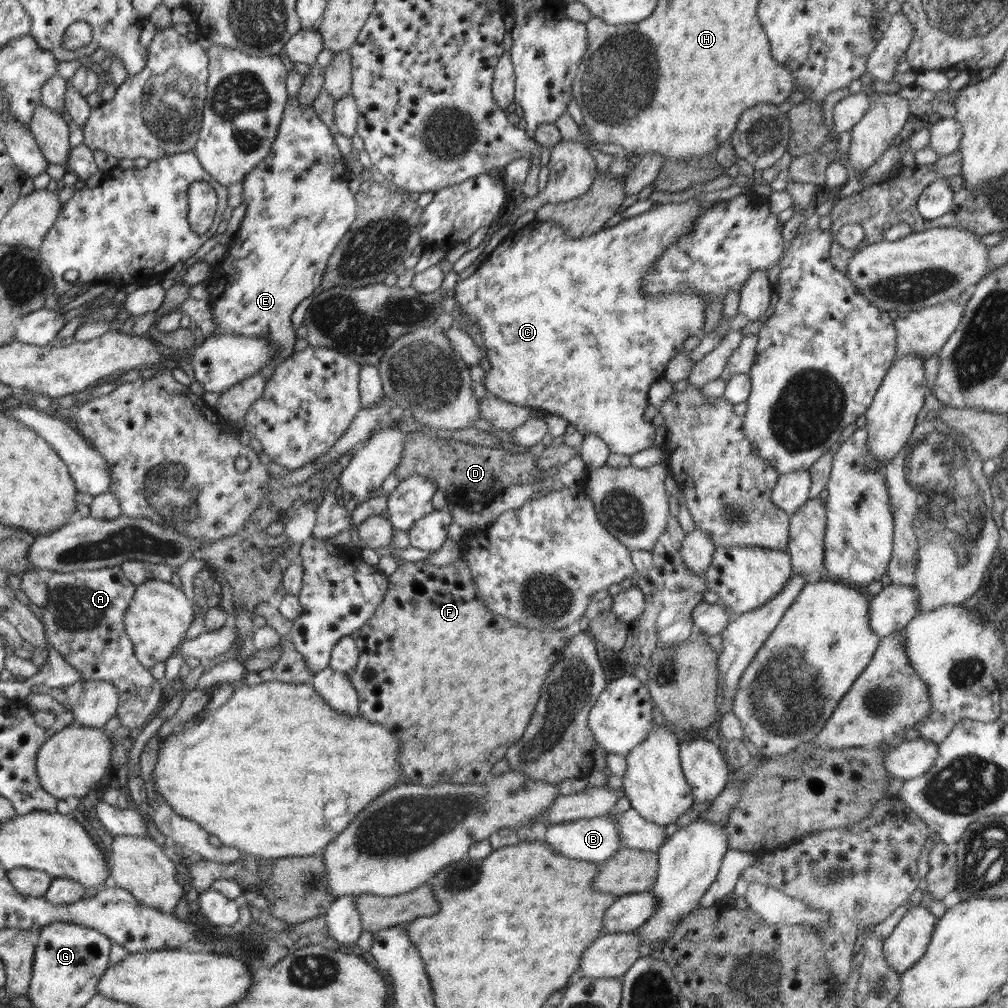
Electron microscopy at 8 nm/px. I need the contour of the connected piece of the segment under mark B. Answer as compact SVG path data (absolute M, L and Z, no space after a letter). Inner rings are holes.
M607 815L591 819L578 819L552 824L545 829L545 840L555 853L561 854L566 858L580 859L588 862L603 864L621 846L621 838L616 823Z

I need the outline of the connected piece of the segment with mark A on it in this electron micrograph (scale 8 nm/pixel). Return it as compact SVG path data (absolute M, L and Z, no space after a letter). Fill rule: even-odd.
M112 566L109 568L102 568L99 570L89 570L89 569L79 569L70 573L62 573L60 571L54 571L54 574L48 578L47 589L48 589L48 602L47 605L42 608L42 622L43 627L45 628L45 634L47 635L48 642L52 645L63 657L68 664L71 664L73 667L76 667L76 670L80 673L81 680L97 680L97 681L108 681L111 682L116 688L119 690L119 705L117 708L116 717L120 719L121 726L128 726L129 730L133 728L138 728L138 726L142 726L144 722L146 722L146 718L156 710L156 706L158 706L158 702L163 700L164 697L168 697L168 693L165 690L165 685L161 683L159 680L156 680L150 671L145 666L142 666L136 655L133 651L133 642L128 638L125 630L124 630L124 615L126 609L128 608L129 602L132 600L132 597L135 593L136 585L132 584L127 576L124 575L120 566Z

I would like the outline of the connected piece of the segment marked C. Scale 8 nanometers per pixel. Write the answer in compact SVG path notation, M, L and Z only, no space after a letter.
M692 197L682 203L660 203L654 205L648 211L629 217L620 221L613 227L600 229L591 235L584 235L580 238L570 238L564 229L554 221L538 221L536 218L528 222L520 229L513 229L510 234L488 255L486 260L468 278L458 280L455 285L455 304L460 308L461 314L473 320L484 340L483 349L490 366L486 369L483 385L488 395L515 404L516 406L534 407L547 411L552 415L560 415L569 424L573 424L578 432L583 435L595 434L607 445L611 452L630 456L652 446L656 427L650 421L644 419L643 414L649 405L647 391L653 382L664 376L666 365L677 354L683 351L684 342L690 336L703 336L705 300L698 294L692 292L676 292L676 294L664 294L658 298L646 298L640 294L640 287L643 286L643 278L655 265L655 262L662 256L662 253L671 245L682 238L687 230L691 229L693 222L701 214L705 206L698 199Z

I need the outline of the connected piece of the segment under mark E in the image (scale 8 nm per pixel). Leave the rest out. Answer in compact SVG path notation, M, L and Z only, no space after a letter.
M289 96L283 113L270 154L241 182L241 203L246 204L246 214L230 241L226 261L215 265L218 278L222 280L220 295L216 286L209 297L213 304L213 319L217 324L212 335L244 335L264 339L277 348L271 361L260 372L266 380L280 361L297 350L294 347L296 331L290 320L292 312L321 283L324 266L354 222L358 208L355 194L348 189L352 174L348 172L344 158L334 142L333 132L318 118L313 105L302 106L296 97Z

